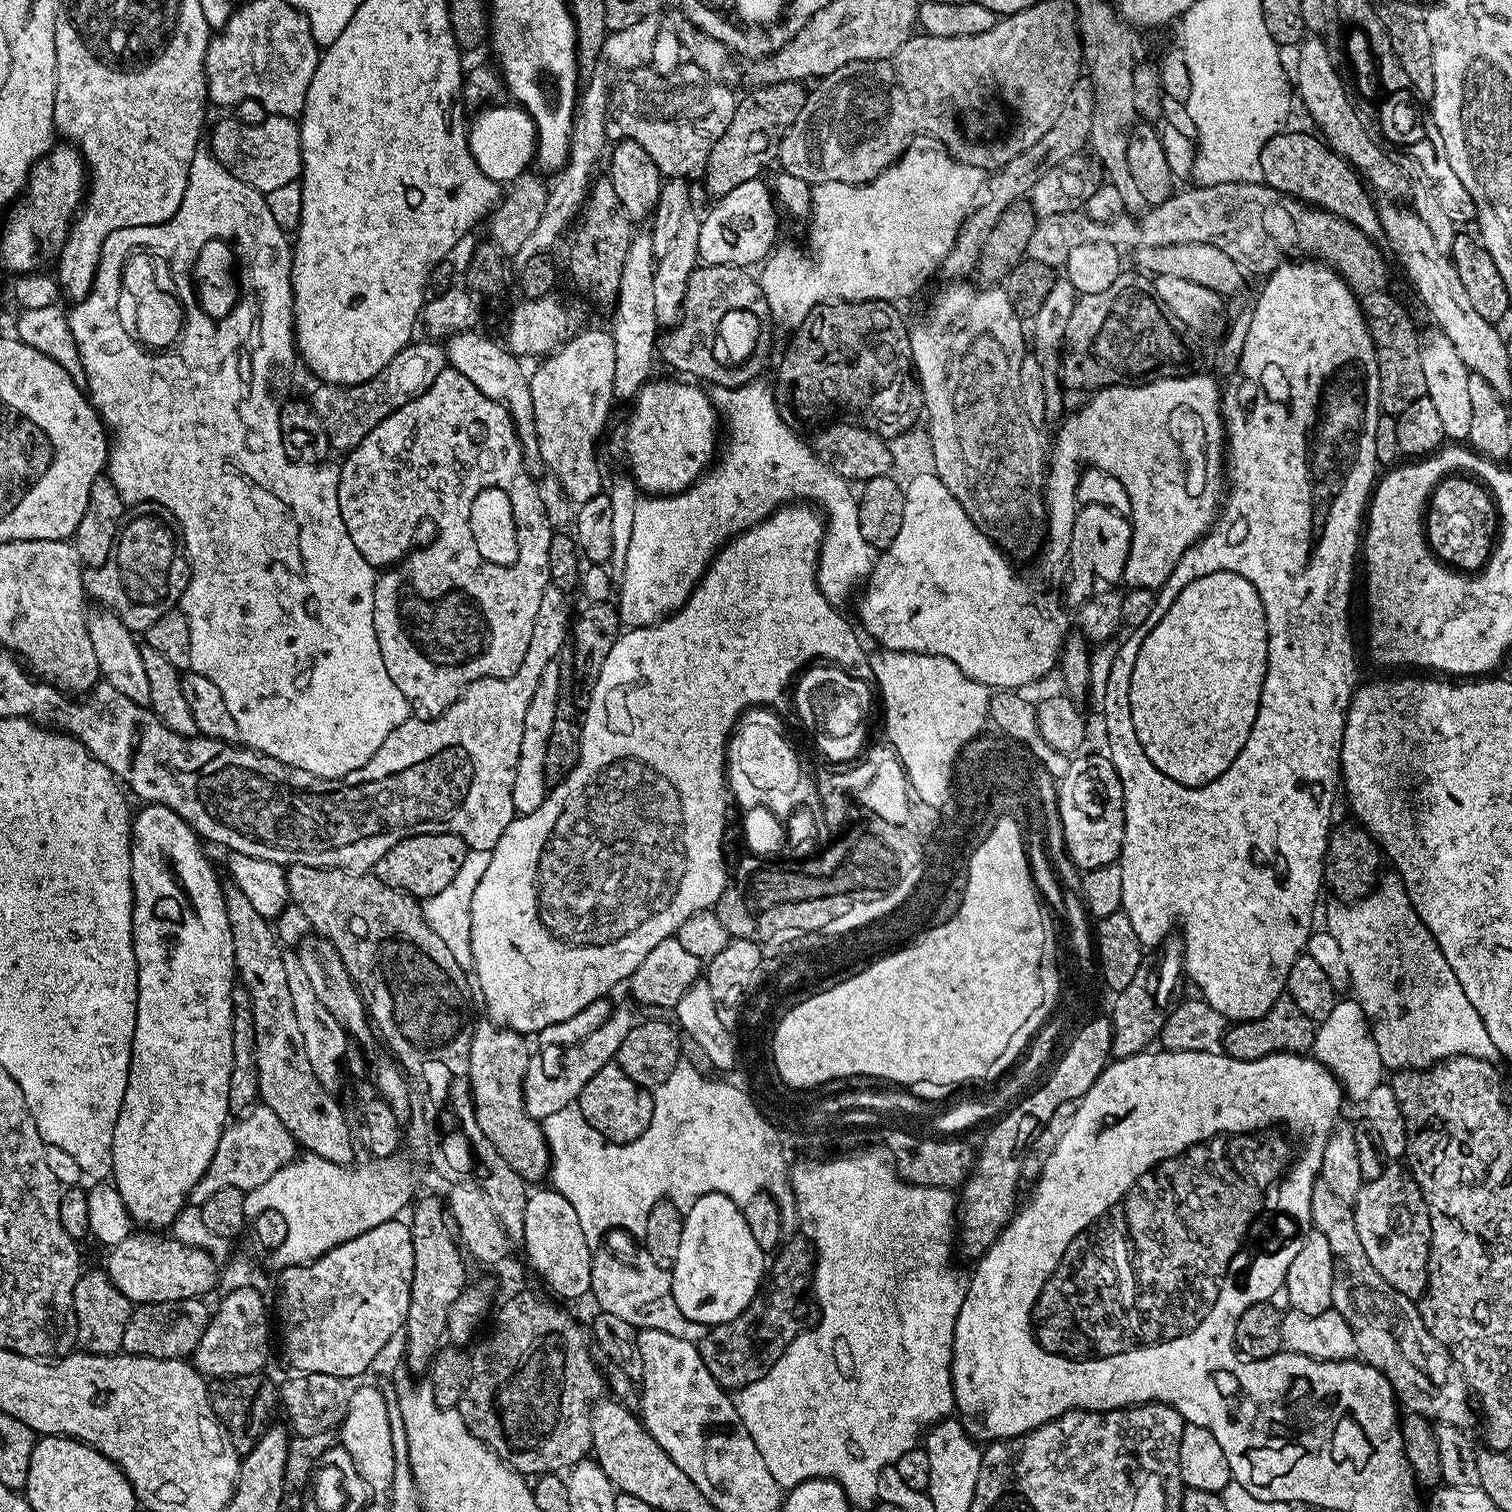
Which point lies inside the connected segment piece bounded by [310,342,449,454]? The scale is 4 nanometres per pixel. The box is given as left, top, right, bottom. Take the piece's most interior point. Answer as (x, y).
(349, 411)

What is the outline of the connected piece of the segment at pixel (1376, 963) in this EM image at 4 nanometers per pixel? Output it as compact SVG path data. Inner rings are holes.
M1381 875L1376 887L1363 900L1332 902L1324 920L1328 923L1326 930L1338 941L1346 958L1346 970L1350 970L1352 979L1351 995L1366 1014L1374 1046L1378 1046L1378 1054L1382 1054L1385 1069L1431 1068L1452 1056L1497 1059L1496 1047L1490 1042L1490 1034L1486 1034L1482 1018L1478 1018L1478 1010L1470 1006L1470 998L1466 998L1454 970L1450 970L1450 962L1446 962L1438 942L1434 942L1430 930L1426 930L1422 918L1418 918L1399 876Z

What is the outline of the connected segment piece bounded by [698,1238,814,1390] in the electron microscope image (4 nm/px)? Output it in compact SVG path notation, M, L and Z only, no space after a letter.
M799 1239L783 1241L750 1306L738 1318L715 1325L698 1342L706 1370L726 1390L739 1390L758 1382L805 1327L804 1295L809 1295L814 1280L814 1252L807 1239Z

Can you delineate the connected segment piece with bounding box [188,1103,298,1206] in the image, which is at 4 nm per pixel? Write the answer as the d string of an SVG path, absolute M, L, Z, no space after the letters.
M257 1103L239 1118L233 1119L218 1138L218 1150L214 1150L214 1158L210 1158L210 1166L202 1178L198 1178L198 1186L188 1195L188 1203L205 1204L214 1194L214 1190L222 1190L222 1186L234 1186L247 1194L262 1182L266 1182L278 1170L282 1170L297 1159L298 1145L290 1130L282 1126L278 1114L265 1104Z

